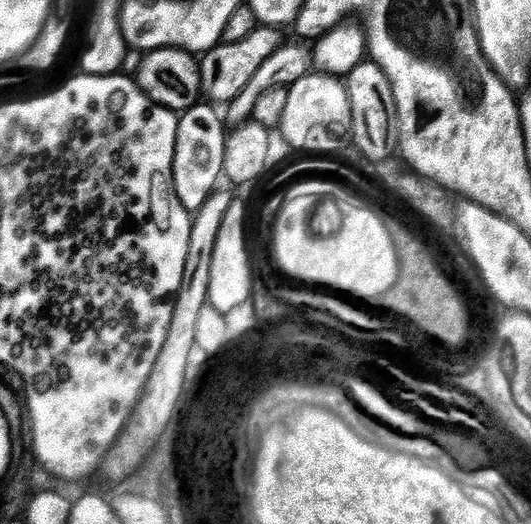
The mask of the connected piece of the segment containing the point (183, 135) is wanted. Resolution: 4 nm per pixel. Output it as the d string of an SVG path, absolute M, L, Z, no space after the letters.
M198 104L177 119L177 139L173 156L173 187L183 208L195 212L218 189L225 173L225 140L227 129L209 104Z

